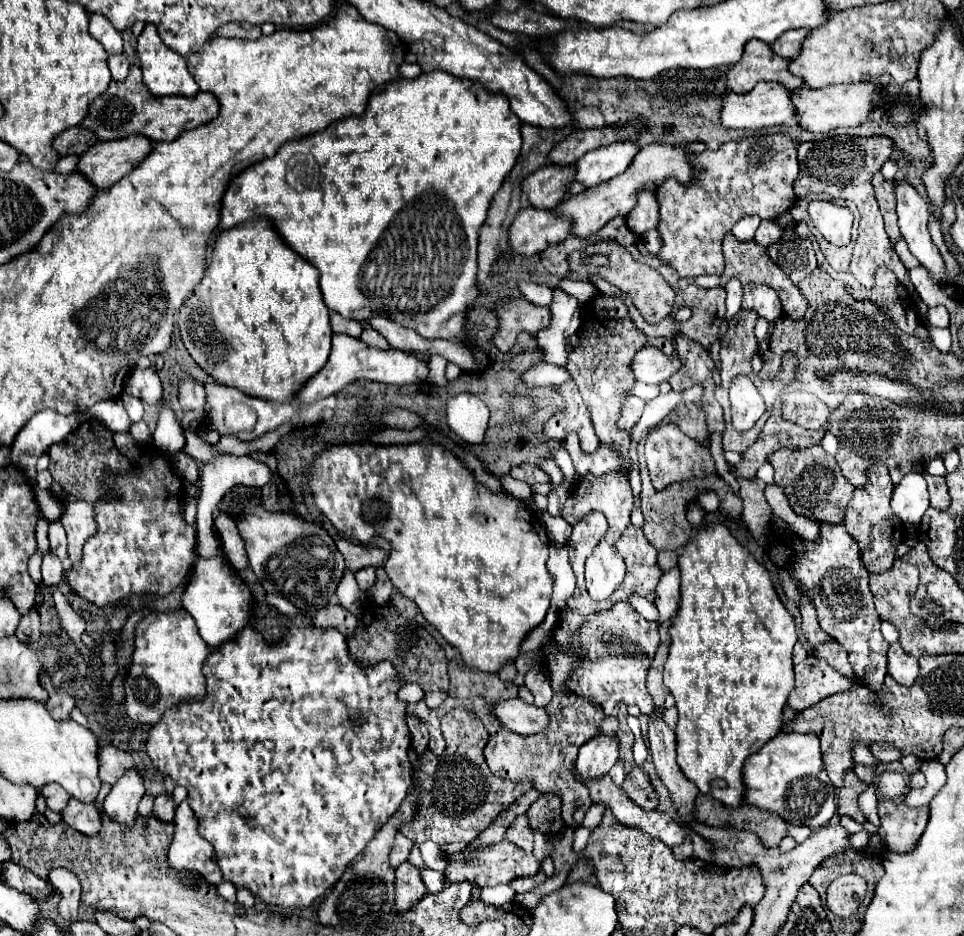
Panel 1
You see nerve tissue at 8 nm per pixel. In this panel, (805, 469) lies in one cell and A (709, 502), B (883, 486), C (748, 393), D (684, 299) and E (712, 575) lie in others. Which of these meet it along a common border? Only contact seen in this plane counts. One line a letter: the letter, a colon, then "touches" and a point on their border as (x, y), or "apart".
A: apart
B: touches (847, 505)
C: apart
D: apart
E: apart

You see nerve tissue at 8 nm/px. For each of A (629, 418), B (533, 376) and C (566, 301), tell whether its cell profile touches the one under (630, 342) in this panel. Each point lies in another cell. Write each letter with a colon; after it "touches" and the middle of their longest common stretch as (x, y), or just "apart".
A: touches (618, 417)
B: touches (567, 372)
C: touches (582, 317)

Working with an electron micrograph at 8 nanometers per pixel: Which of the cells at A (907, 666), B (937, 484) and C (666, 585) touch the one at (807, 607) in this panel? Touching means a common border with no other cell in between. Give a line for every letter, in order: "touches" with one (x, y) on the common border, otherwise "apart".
A: apart
B: apart
C: apart

